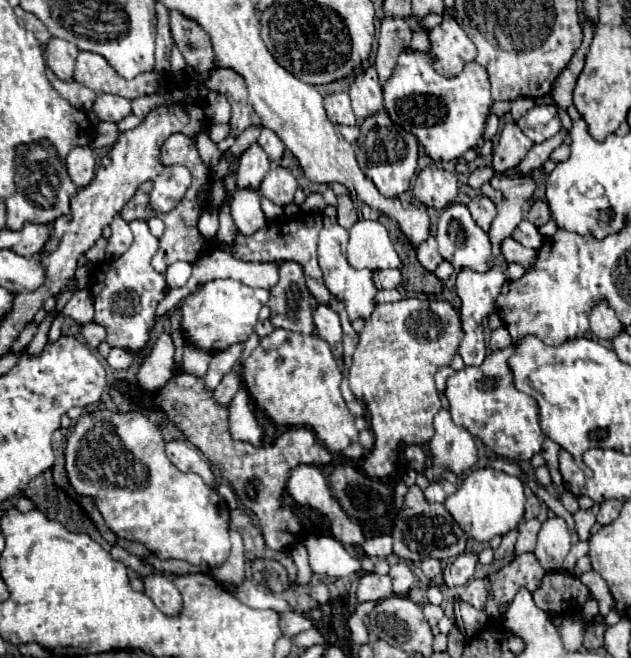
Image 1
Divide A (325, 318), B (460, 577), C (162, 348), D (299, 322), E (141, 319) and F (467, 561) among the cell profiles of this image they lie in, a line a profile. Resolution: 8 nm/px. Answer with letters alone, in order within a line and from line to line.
A
B F
C
D
E

